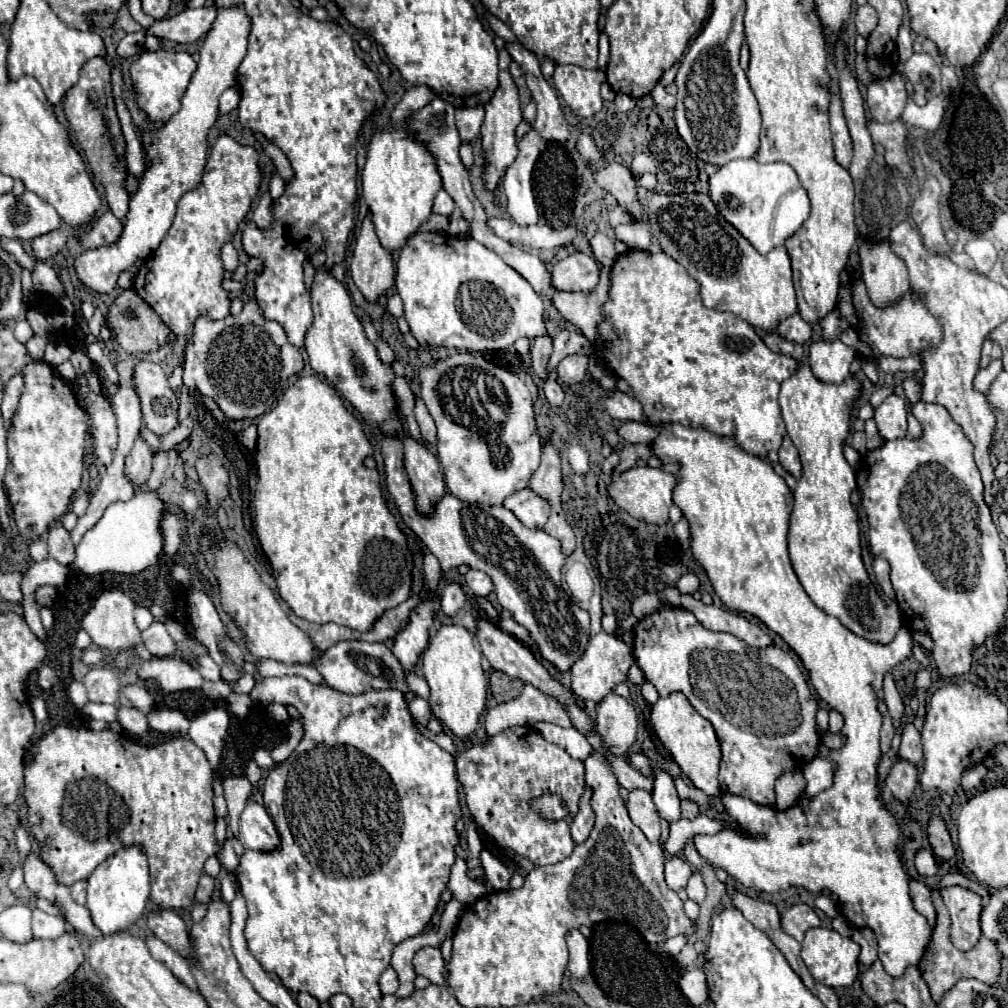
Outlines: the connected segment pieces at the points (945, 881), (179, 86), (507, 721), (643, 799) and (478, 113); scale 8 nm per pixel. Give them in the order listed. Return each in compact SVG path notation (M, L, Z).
M950 872L944 875L940 881L940 888L959 885L964 888L968 888L978 895L980 895L984 901L987 901L990 897L990 893L983 885L968 879L961 873Z
M158 49L154 53L144 51L130 65L130 81L132 93L136 95L136 105L146 113L148 121L166 123L180 109L180 99L186 93L192 73L196 71L196 61L186 51L164 51Z
M528 685L524 687L522 695L506 705L496 705L486 713L486 737L494 737L496 733L504 731L512 725L534 725L538 721L548 721L560 727L572 727L572 721L566 713L566 709L554 701L552 697L544 695L536 687Z
M644 789L630 791L628 797L628 813L636 827L642 829L642 833L648 837L648 841L658 843L660 839L660 817L656 813L652 795Z
M484 105L456 109L456 127L462 143L474 143L480 139L480 125L484 121Z

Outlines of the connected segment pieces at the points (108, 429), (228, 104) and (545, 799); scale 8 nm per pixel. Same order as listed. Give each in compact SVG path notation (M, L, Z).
M78 375L78 383L80 383L80 393L88 401L88 409L90 409L90 415L92 415L94 457L96 457L98 463L108 465L114 457L114 449L116 449L116 441L118 441L114 411L112 411L110 403L104 397L94 395L88 389L88 383L86 383L84 375Z
M234 87L226 89L226 91L220 95L220 99L218 99L218 115L226 115L226 113L230 113L232 109L236 109L238 101L240 101L238 91L236 91Z
M544 791L540 797L534 797L530 801L532 805L532 811L538 815L538 817L544 817L546 821L562 821L568 817L568 811L562 803L560 797L556 797L556 793L550 793L550 791Z

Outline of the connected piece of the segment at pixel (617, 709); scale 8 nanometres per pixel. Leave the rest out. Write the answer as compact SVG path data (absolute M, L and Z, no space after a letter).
M614 689L598 703L596 709L598 717L596 717L596 731L600 733L602 745L606 749L610 749L616 755L626 755L626 751L630 749L630 745L636 741L636 711L632 707L632 703L624 697L620 697Z

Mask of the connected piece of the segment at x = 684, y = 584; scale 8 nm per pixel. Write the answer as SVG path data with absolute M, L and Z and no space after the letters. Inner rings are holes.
M694 573L682 575L680 581L676 583L676 589L678 589L680 593L690 593L690 595L692 595L692 593L698 589L698 577L696 577Z

